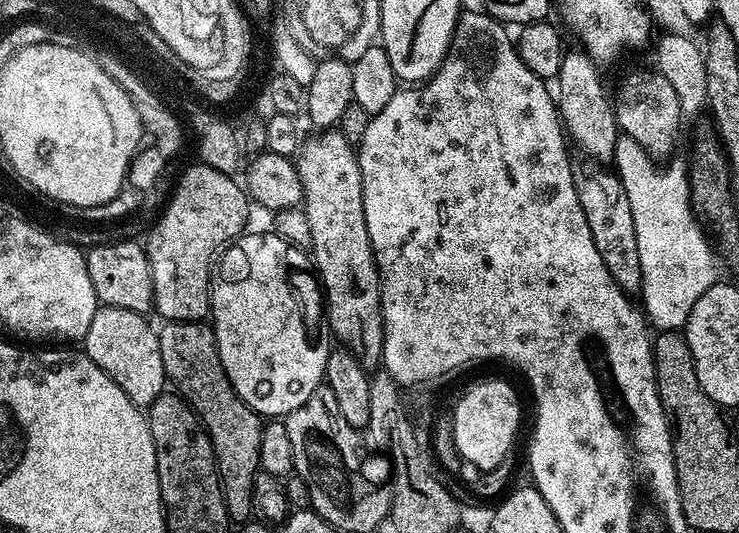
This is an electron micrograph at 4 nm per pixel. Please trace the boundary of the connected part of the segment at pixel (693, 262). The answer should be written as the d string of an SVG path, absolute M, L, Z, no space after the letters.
M629 138L617 139L615 166L615 175L619 177L624 196L628 199L629 214L634 218L634 234L638 242L640 263L638 277L640 276L640 284L644 287L640 292L641 298L644 299L643 311L653 329L661 332L683 329L690 318L690 310L694 310L694 302L698 302L698 298L702 298L702 294L706 294L706 290L710 290L710 286L718 280L704 241L700 240L696 228L689 223L688 210L685 208L685 185L682 184L680 176L675 174L663 179L662 171L659 167L655 168L657 165L653 158L644 152L642 146Z

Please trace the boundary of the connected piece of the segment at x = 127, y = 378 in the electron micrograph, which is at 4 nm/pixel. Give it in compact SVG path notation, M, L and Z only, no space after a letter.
M107 306L97 307L94 322L86 330L82 341L82 351L142 410L152 405L166 388L166 377L157 329L147 324L145 317L134 310L122 310Z

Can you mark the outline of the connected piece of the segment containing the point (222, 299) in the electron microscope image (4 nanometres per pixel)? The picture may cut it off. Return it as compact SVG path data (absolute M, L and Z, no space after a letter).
M250 234L241 235L232 241L227 248L223 249L218 260L218 271L214 276L214 283L210 288L210 324L216 334L216 345L220 351L220 361L226 370L228 380L232 388L255 412L259 412L264 418L287 418L291 412L298 410L314 390L325 383L325 372L330 355L330 348L320 344L320 324L322 328L322 288L317 277L311 271L303 272L300 269L301 254L292 244L277 234L262 235Z

